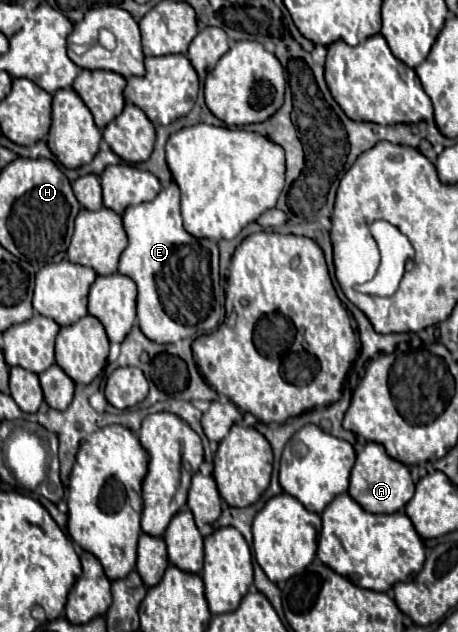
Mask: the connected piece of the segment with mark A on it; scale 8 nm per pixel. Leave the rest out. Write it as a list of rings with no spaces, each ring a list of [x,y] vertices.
[[[369,442],[359,454],[357,454],[357,462],[351,470],[351,484],[349,484],[349,494],[355,502],[359,502],[359,506],[367,512],[375,512],[375,514],[393,514],[405,508],[405,504],[411,500],[415,492],[415,484],[411,478],[411,472],[405,464],[397,462],[395,458],[391,458],[385,450],[385,446]]]

